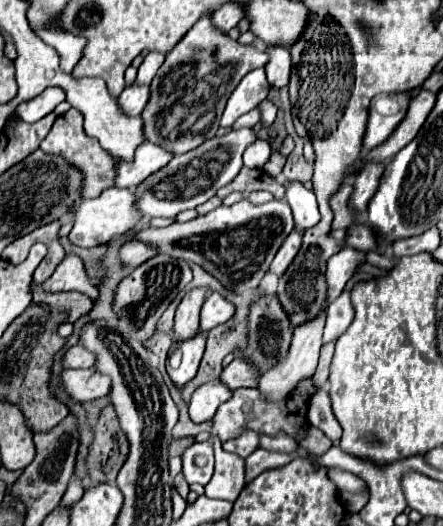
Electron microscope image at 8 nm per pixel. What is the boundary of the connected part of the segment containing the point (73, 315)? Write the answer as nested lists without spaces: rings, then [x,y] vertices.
[[[33,291],[35,303],[47,303],[53,313],[65,311],[69,313],[69,321],[75,323],[79,317],[87,315],[93,309],[93,301],[85,294],[77,291],[65,292],[65,294],[47,293],[47,291]]]

